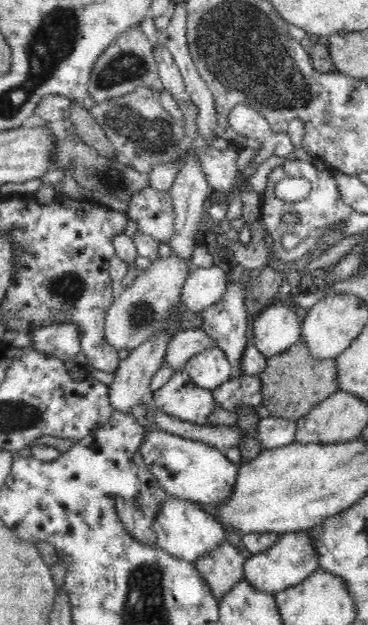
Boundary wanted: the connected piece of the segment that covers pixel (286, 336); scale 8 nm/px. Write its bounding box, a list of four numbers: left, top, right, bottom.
[253,303,301,357]

